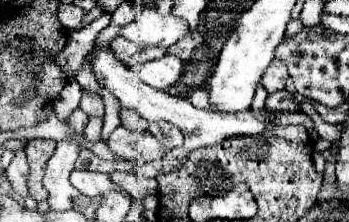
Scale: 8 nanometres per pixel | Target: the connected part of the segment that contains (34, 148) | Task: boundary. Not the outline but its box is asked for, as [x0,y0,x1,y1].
[25,139,55,201]

